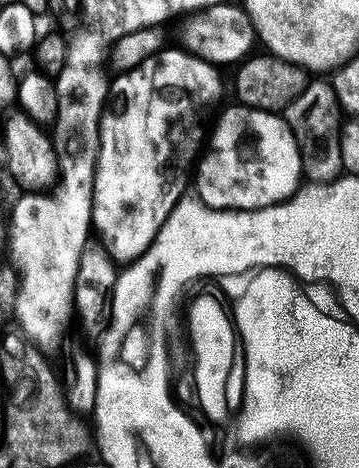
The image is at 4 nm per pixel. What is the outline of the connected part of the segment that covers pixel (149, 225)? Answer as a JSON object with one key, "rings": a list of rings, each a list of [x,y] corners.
{"rings":[[[166,46],[154,56],[147,57],[139,66],[124,69],[119,76],[113,76],[109,86],[109,98],[107,101],[107,111],[101,116],[99,126],[99,150],[97,151],[97,165],[95,166],[95,178],[93,179],[93,227],[92,231],[99,239],[100,247],[109,253],[110,258],[118,265],[126,266],[141,257],[149,249],[151,242],[155,242],[155,234],[167,222],[167,214],[171,214],[173,207],[181,201],[181,197],[186,195],[185,179],[190,179],[191,169],[198,159],[203,148],[203,141],[207,136],[207,124],[205,128],[204,120],[208,118],[209,111],[217,104],[217,99],[221,96],[221,72],[222,69],[216,64],[210,64],[208,60],[196,56],[193,52],[186,52],[180,46]]]}

